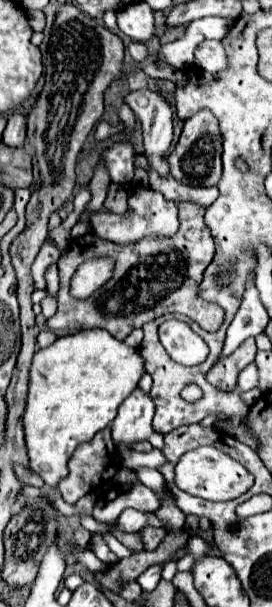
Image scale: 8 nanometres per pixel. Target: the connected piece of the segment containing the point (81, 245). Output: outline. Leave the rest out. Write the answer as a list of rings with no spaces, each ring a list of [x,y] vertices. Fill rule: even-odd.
[[[178,203],[180,209],[180,231],[174,237],[160,239],[148,237],[136,245],[120,247],[100,239],[96,233],[86,233],[70,243],[68,255],[58,259],[58,311],[46,319],[46,327],[52,331],[80,331],[102,327],[108,329],[116,339],[124,339],[132,329],[142,327],[144,323],[164,315],[164,313],[182,313],[192,317],[202,329],[216,331],[224,319],[224,311],[208,301],[198,299],[196,283],[204,267],[212,261],[214,243],[210,231],[204,225],[204,209],[192,203]],[[94,257],[114,259],[112,279],[108,279],[96,293],[86,299],[76,299],[70,295],[70,281],[76,269]]]

